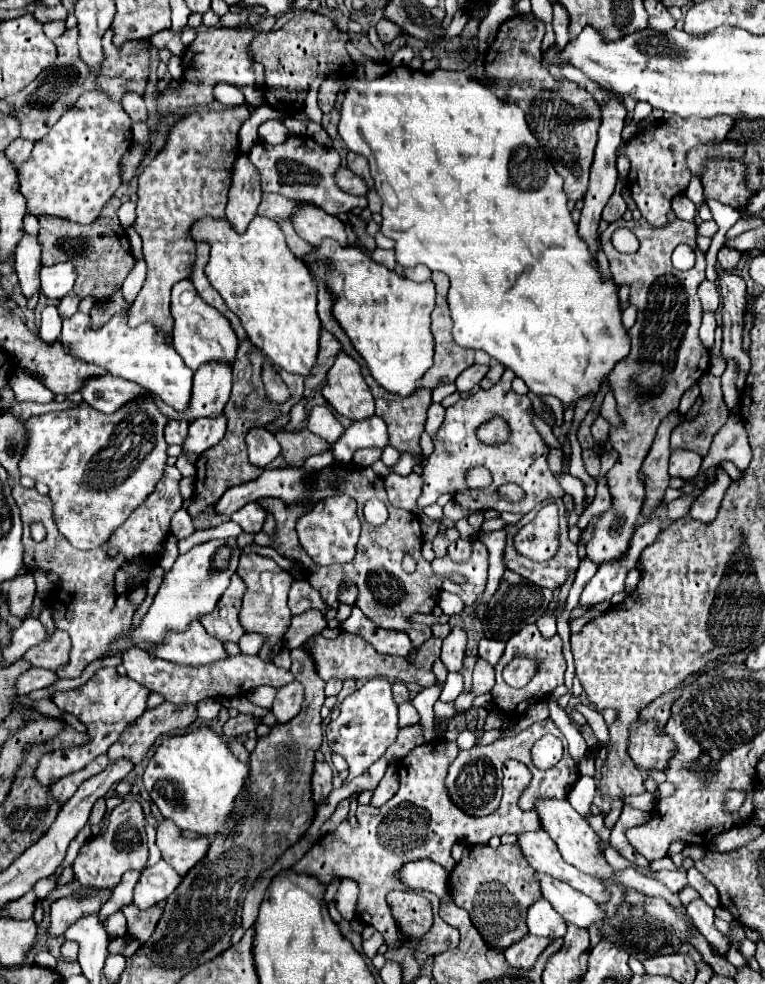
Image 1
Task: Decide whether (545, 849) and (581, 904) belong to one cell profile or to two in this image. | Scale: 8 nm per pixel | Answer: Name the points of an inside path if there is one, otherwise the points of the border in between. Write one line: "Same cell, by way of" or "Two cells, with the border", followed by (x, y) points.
Two cells, with the border (535, 873), (549, 874), (551, 877), (557, 878), (572, 886), (572, 888), (583, 892), (586, 896), (592, 898), (594, 902), (601, 905)

